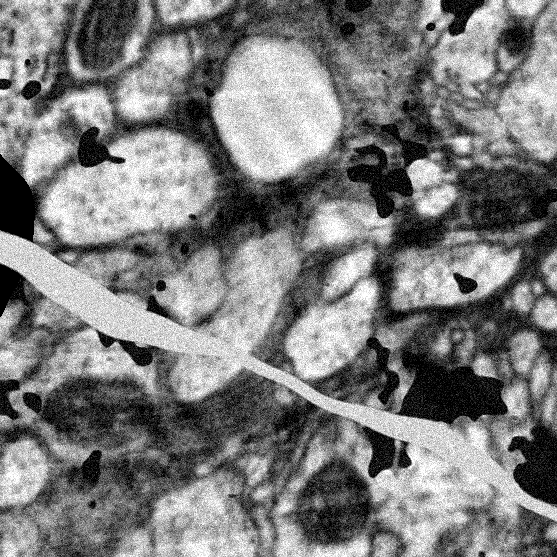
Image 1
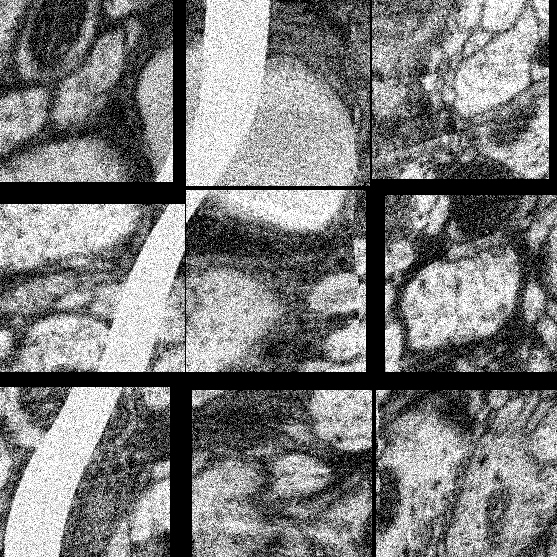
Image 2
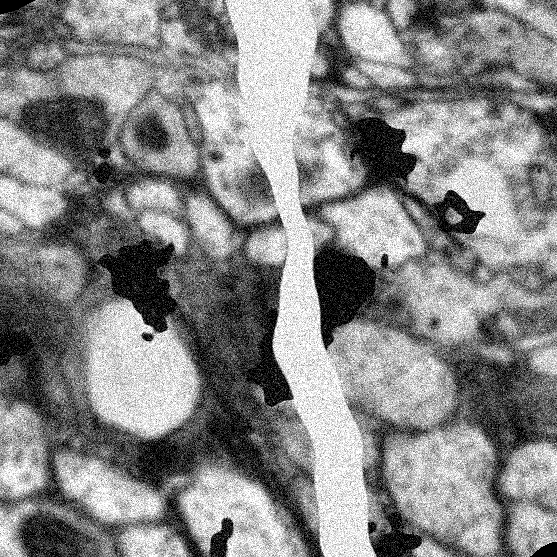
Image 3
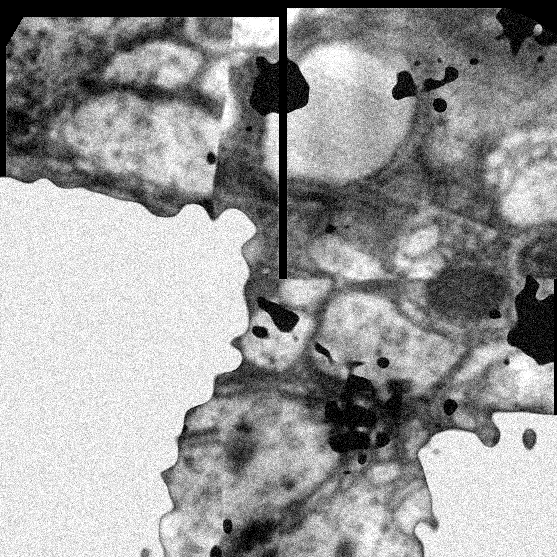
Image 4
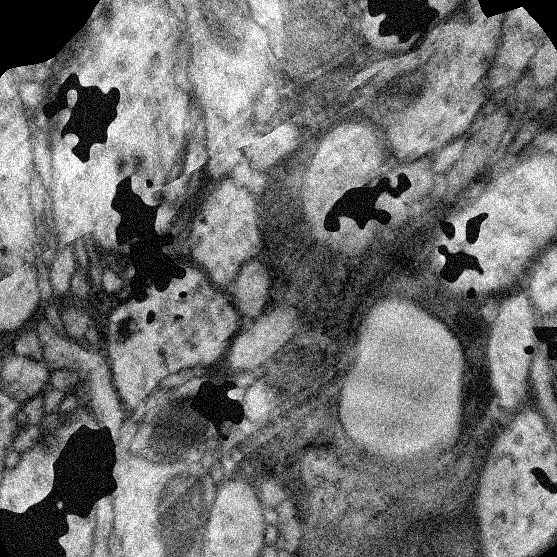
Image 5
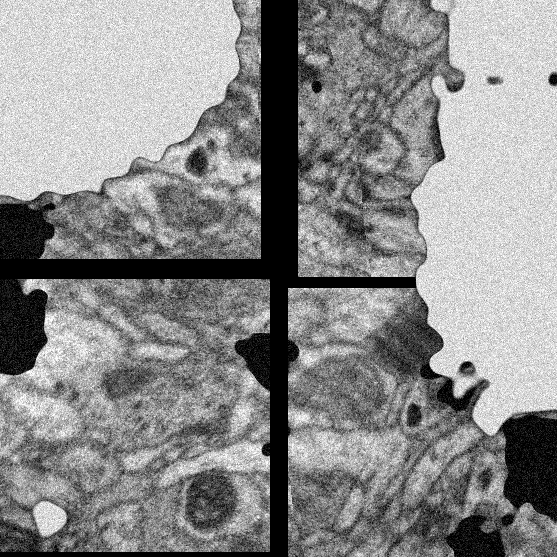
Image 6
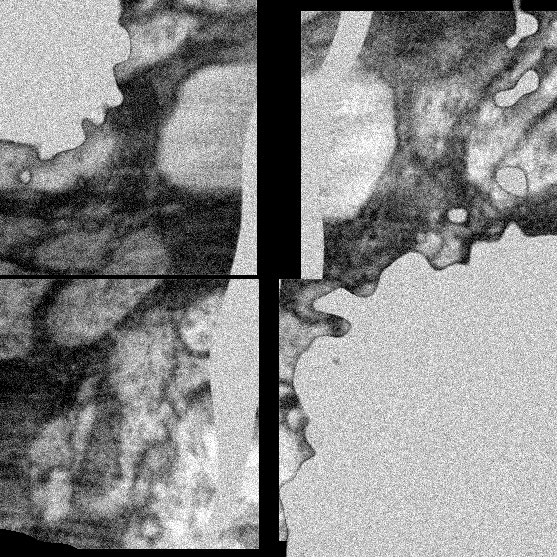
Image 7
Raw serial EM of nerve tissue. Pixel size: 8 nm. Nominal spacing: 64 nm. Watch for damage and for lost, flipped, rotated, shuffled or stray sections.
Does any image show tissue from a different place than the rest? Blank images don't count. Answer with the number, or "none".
6

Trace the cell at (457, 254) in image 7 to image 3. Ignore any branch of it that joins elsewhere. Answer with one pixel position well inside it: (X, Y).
(157, 190)

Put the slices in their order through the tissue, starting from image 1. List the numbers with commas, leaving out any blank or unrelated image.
1, 2, 4, 5, 7, 3

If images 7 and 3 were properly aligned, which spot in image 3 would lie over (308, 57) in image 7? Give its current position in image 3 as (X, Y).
(76, 395)

